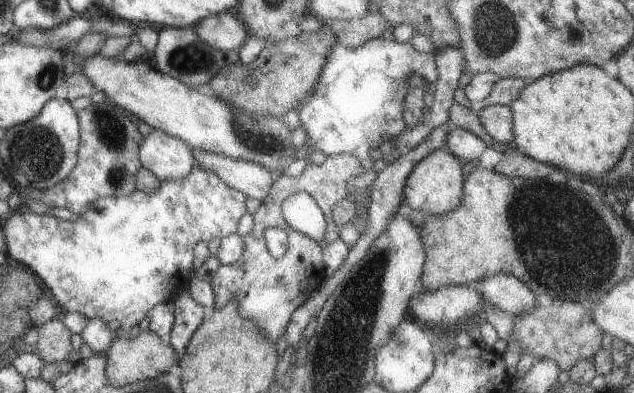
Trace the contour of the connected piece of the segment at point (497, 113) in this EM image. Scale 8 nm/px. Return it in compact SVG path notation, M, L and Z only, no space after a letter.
M492 104L477 111L477 114L481 126L494 141L495 146L500 148L512 147L514 134L513 115L510 106Z

